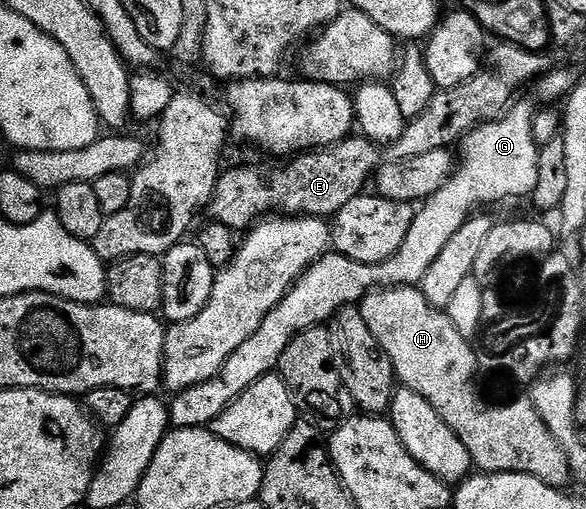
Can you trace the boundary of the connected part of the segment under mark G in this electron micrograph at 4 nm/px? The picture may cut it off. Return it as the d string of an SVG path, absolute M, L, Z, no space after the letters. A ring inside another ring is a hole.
M515 100L514 104L498 120L490 121L486 125L477 125L467 137L462 138L460 142L462 157L460 153L460 160L457 162L454 173L448 179L448 183L444 183L444 187L440 191L436 191L436 195L421 202L420 208L412 219L412 227L408 227L408 235L397 255L389 257L384 263L369 265L368 263L356 263L356 259L348 259L344 255L330 251L316 263L312 263L294 282L294 286L284 295L284 299L280 299L280 303L276 307L272 307L272 311L268 311L268 315L264 315L264 323L260 323L260 327L256 327L253 335L244 339L244 343L240 343L240 347L236 347L236 351L232 351L232 355L228 355L220 372L212 379L208 379L196 387L181 389L169 398L171 426L175 429L204 429L213 426L215 419L231 403L240 399L240 395L244 395L244 391L248 391L248 387L252 387L252 383L275 372L280 355L284 355L288 343L292 343L292 339L296 339L298 333L317 325L326 325L331 317L338 314L338 310L346 305L358 305L365 299L366 294L373 290L388 289L395 285L421 286L428 267L432 267L432 262L440 256L440 251L444 251L448 239L452 239L452 235L456 235L456 231L460 231L460 227L464 227L464 223L470 220L475 211L481 210L478 209L481 205L494 205L497 201L508 200L509 197L529 198L536 187L536 171L538 170L538 154L535 152L536 146L532 135L536 105L522 100Z

